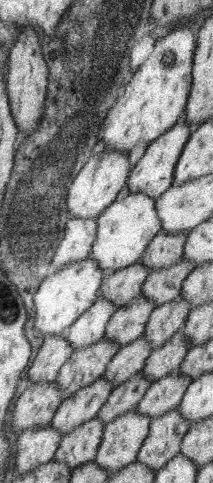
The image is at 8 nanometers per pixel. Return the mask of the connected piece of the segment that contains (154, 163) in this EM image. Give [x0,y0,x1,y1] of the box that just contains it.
[127,119,193,199]

